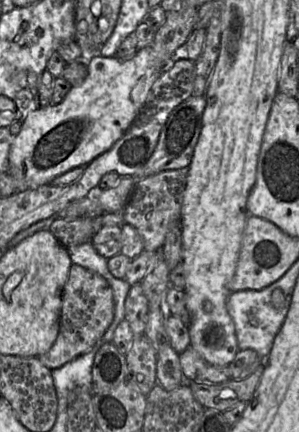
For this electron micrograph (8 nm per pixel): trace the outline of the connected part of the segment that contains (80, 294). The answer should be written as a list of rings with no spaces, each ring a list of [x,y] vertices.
[[[72,263],[62,292],[59,332],[51,348],[38,356],[40,362],[53,370],[90,351],[111,325],[114,310],[113,290],[107,280],[90,269]]]

